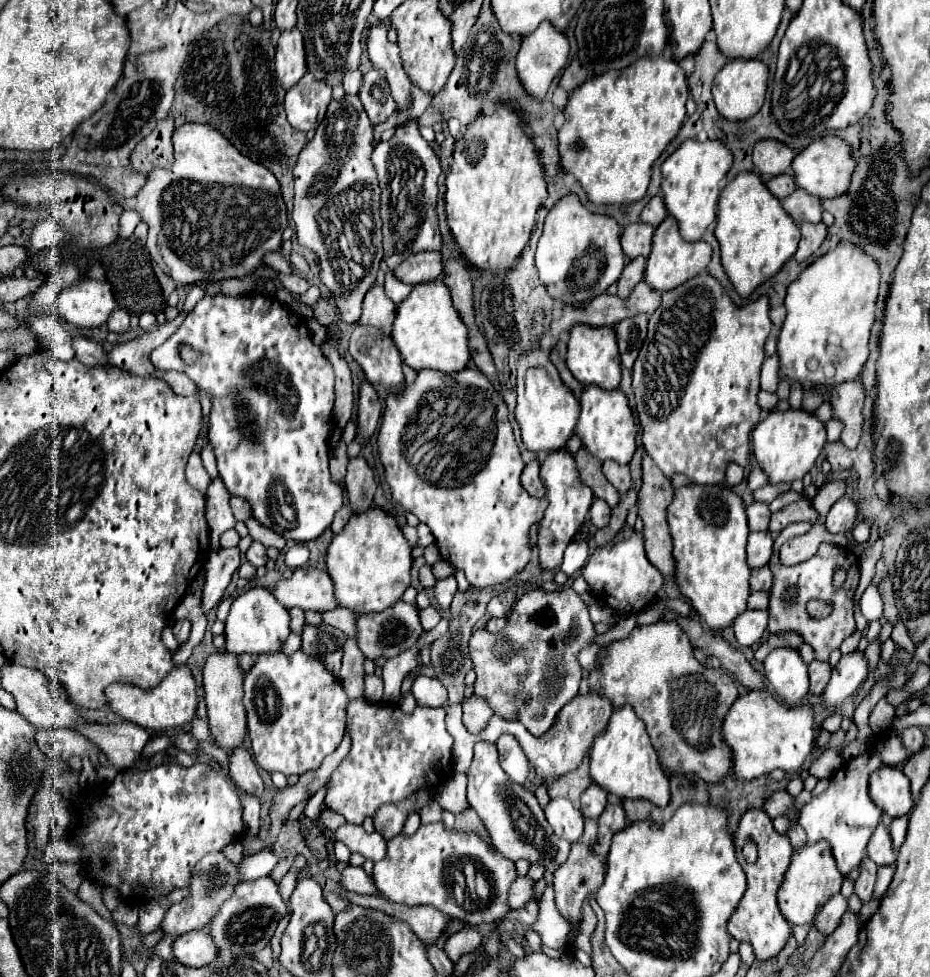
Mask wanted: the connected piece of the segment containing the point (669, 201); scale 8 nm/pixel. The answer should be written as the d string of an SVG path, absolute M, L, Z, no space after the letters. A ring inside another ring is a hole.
M683 141L661 165L661 189L667 211L679 221L679 231L685 241L701 239L703 231L715 219L715 207L721 191L721 181L731 167L731 151L721 141Z

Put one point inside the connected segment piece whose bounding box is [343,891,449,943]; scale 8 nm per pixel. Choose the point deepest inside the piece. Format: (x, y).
(428, 924)

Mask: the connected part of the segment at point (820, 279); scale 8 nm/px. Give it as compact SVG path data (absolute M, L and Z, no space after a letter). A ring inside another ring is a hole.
M839 241L835 249L817 257L807 269L799 273L799 277L787 287L787 297L785 297L787 317L781 327L779 343L777 343L781 373L789 381L799 381L805 389L809 389L817 383L835 387L843 381L851 381L859 377L863 363L869 357L869 335L875 323L879 277L881 277L879 263L849 241Z

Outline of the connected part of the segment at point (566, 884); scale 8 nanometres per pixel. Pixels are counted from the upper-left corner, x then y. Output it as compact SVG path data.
M585 821L585 833L577 841L577 845L571 845L569 861L555 871L555 883L553 883L553 887L555 887L555 901L557 901L557 909L561 911L563 917L579 921L581 903L591 893L597 893L597 889L605 881L605 865L603 865L603 861L599 859L599 855L593 849L595 843L597 843L597 821Z

